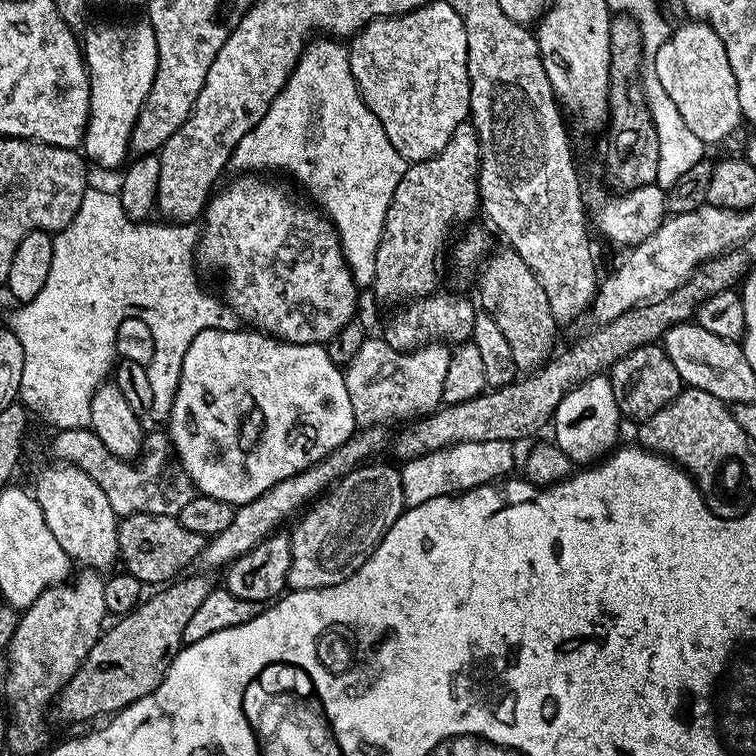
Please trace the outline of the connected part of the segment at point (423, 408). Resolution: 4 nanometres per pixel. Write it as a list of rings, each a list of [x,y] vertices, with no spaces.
[[[382,338],[365,340],[362,350],[358,350],[358,358],[354,358],[354,362],[350,362],[343,369],[346,394],[350,394],[350,406],[354,406],[354,418],[357,425],[388,426],[391,420],[400,420],[403,416],[423,418],[428,413],[435,412],[441,407],[444,399],[449,355],[449,345],[444,342],[423,344],[420,348],[413,348],[411,352],[399,352]]]

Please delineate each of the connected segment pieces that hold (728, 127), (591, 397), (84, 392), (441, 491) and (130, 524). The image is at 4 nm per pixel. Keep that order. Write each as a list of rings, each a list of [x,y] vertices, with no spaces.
[[[688,22],[681,28],[677,27],[669,36],[667,42],[654,54],[656,68],[654,75],[658,82],[670,94],[674,106],[678,106],[678,114],[682,114],[690,131],[698,134],[698,138],[706,146],[712,146],[719,140],[724,140],[739,124],[742,124],[740,103],[738,102],[738,82],[734,78],[734,70],[730,70],[730,58],[726,58],[726,46],[722,46],[722,38],[706,22]]]
[[[602,375],[582,382],[570,390],[562,402],[558,402],[558,410],[552,415],[550,432],[556,435],[553,436],[554,443],[572,459],[573,465],[588,466],[613,451],[620,424],[622,425],[622,417],[614,398],[612,381],[607,375]]]
[[[96,186],[89,187],[82,198],[82,206],[78,206],[78,214],[74,214],[74,218],[66,225],[66,227],[58,233],[55,233],[52,245],[54,246],[54,258],[50,262],[50,275],[46,277],[46,286],[42,286],[42,290],[38,290],[38,298],[21,303],[17,312],[12,312],[6,320],[7,327],[11,328],[12,333],[18,338],[18,342],[22,342],[22,354],[24,355],[24,365],[22,366],[22,378],[18,389],[18,396],[21,401],[33,413],[41,412],[50,423],[53,429],[62,428],[87,428],[90,425],[90,402],[94,398],[94,394],[99,390],[100,385],[109,379],[110,373],[114,368],[116,355],[116,335],[118,334],[118,326],[122,326],[122,322],[126,318],[142,318],[142,322],[146,322],[146,326],[150,326],[150,330],[154,334],[154,338],[158,343],[158,351],[154,354],[149,364],[145,365],[147,373],[151,379],[153,387],[153,403],[149,412],[149,419],[160,424],[165,423],[172,409],[172,398],[177,390],[177,384],[181,378],[182,362],[185,358],[186,350],[190,350],[190,343],[198,334],[202,334],[202,330],[207,328],[226,328],[235,329],[238,324],[238,317],[219,295],[211,296],[206,289],[200,285],[200,280],[196,277],[198,273],[198,261],[196,259],[196,246],[198,243],[198,228],[195,223],[190,224],[170,224],[167,222],[159,222],[160,224],[152,224],[153,222],[137,222],[132,220],[126,214],[126,210],[122,206],[119,195],[115,191],[103,192]]]
[[[458,442],[449,448],[422,454],[422,458],[405,460],[399,465],[405,505],[430,502],[439,496],[455,496],[484,484],[495,484],[505,479],[516,465],[509,442]]]
[[[145,512],[130,514],[117,523],[116,530],[120,551],[119,563],[123,571],[138,578],[144,586],[160,586],[171,581],[177,574],[183,573],[183,568],[199,557],[206,543],[205,536],[194,534],[194,530],[186,530],[175,516],[155,516]]]

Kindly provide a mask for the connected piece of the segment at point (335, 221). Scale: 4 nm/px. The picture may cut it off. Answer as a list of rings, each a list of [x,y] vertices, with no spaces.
[[[316,38],[305,47],[300,61],[296,63],[296,69],[293,70],[288,81],[284,84],[283,90],[274,98],[270,110],[266,110],[262,122],[258,122],[258,126],[254,126],[254,130],[250,130],[250,134],[246,134],[246,138],[242,138],[238,142],[238,146],[232,152],[230,164],[233,169],[236,167],[235,171],[240,174],[289,172],[290,175],[296,176],[297,182],[302,187],[308,188],[309,194],[317,200],[315,203],[322,209],[323,215],[327,216],[333,226],[336,227],[336,233],[340,236],[340,245],[344,248],[344,259],[348,261],[348,267],[352,270],[352,279],[356,281],[357,285],[368,286],[371,285],[374,278],[374,258],[378,254],[378,242],[382,238],[382,226],[386,222],[386,210],[390,206],[390,198],[394,198],[394,190],[398,190],[398,182],[402,182],[406,161],[398,154],[398,150],[394,150],[390,138],[386,138],[386,130],[382,130],[382,122],[378,122],[378,118],[368,109],[366,102],[360,97],[360,90],[356,87],[356,79],[350,70],[348,48],[340,44],[343,43],[336,38]]]

